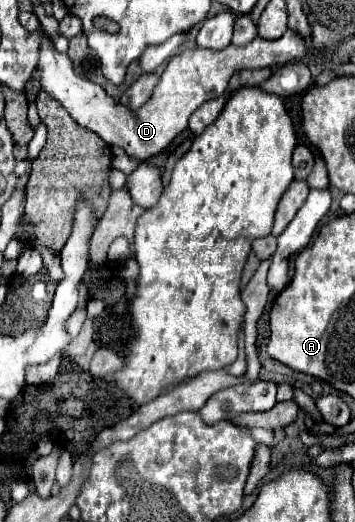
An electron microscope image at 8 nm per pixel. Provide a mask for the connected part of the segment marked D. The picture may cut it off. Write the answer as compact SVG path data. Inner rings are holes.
M286 32L278 40L264 40L264 38L254 38L248 46L228 46L224 50L180 50L180 54L172 56L160 82L156 84L152 98L136 112L128 110L126 106L114 102L112 96L108 96L98 84L90 82L88 78L82 78L74 72L72 62L66 54L60 54L54 50L54 46L44 40L38 66L36 70L40 72L40 82L42 90L52 94L68 112L72 118L76 118L78 124L86 126L88 130L96 132L106 144L110 146L122 146L124 152L138 160L144 162L150 156L156 156L162 152L182 130L188 128L188 118L190 114L202 106L204 102L218 98L226 92L228 80L232 78L234 72L242 68L266 68L266 66L278 66L286 64L292 60L304 60L308 52L318 54L312 48L312 40L298 38L294 32Z

